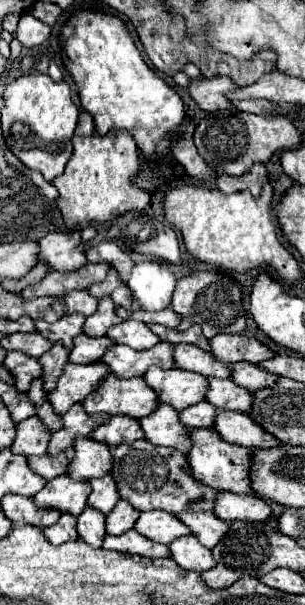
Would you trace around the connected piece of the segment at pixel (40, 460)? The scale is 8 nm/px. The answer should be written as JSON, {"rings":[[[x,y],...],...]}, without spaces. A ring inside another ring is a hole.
{"rings":[[[70,448],[70,450],[66,450],[66,452],[58,454],[58,456],[48,456],[48,454],[30,456],[28,466],[36,474],[40,474],[44,480],[52,480],[52,478],[56,478],[60,474],[66,474],[66,468],[68,468],[72,456],[74,456],[74,448]]]}

